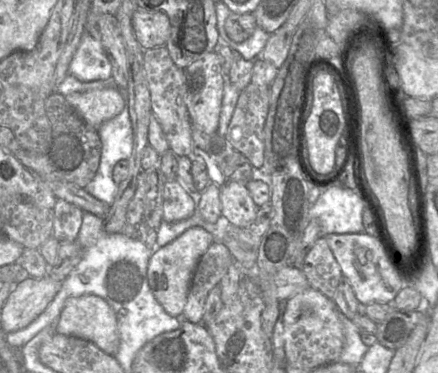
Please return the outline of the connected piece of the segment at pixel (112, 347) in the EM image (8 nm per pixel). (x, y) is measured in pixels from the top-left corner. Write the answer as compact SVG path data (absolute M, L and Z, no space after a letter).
M97 295L68 298L55 332L88 340L112 356L119 348L117 316L112 307Z

